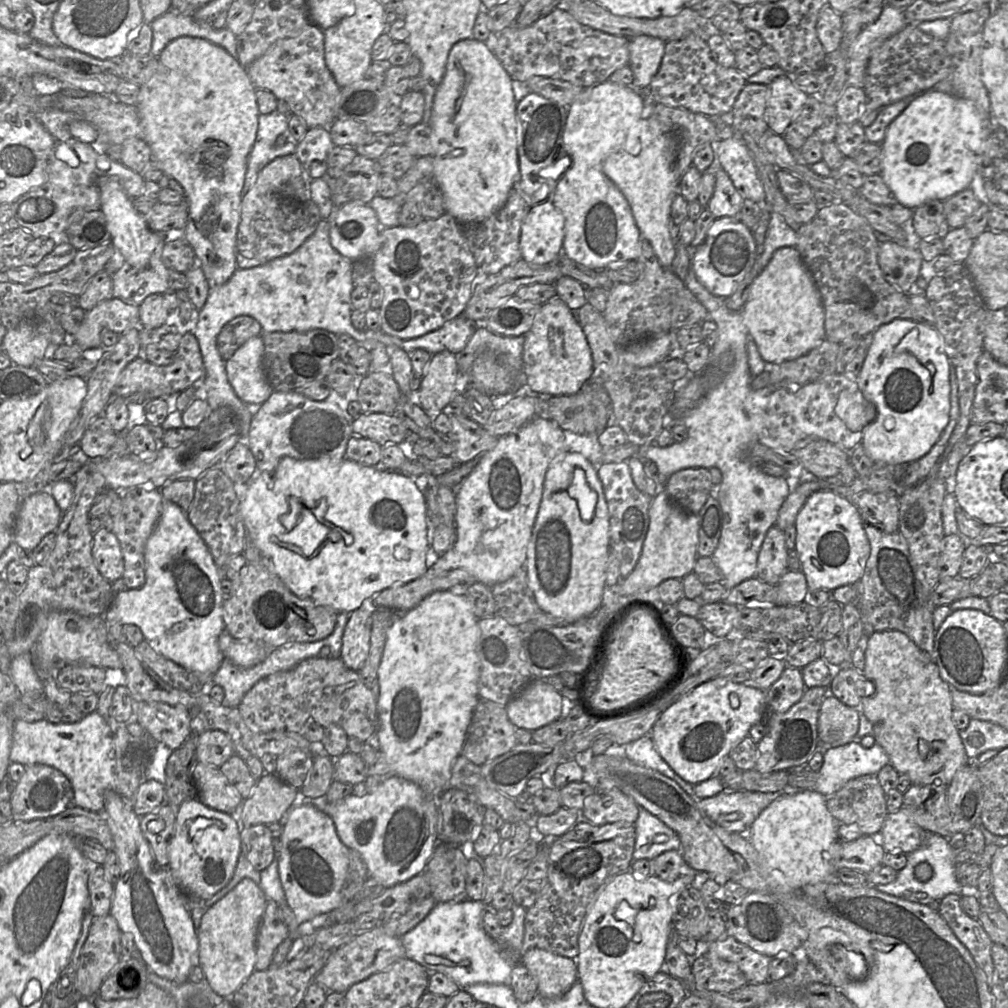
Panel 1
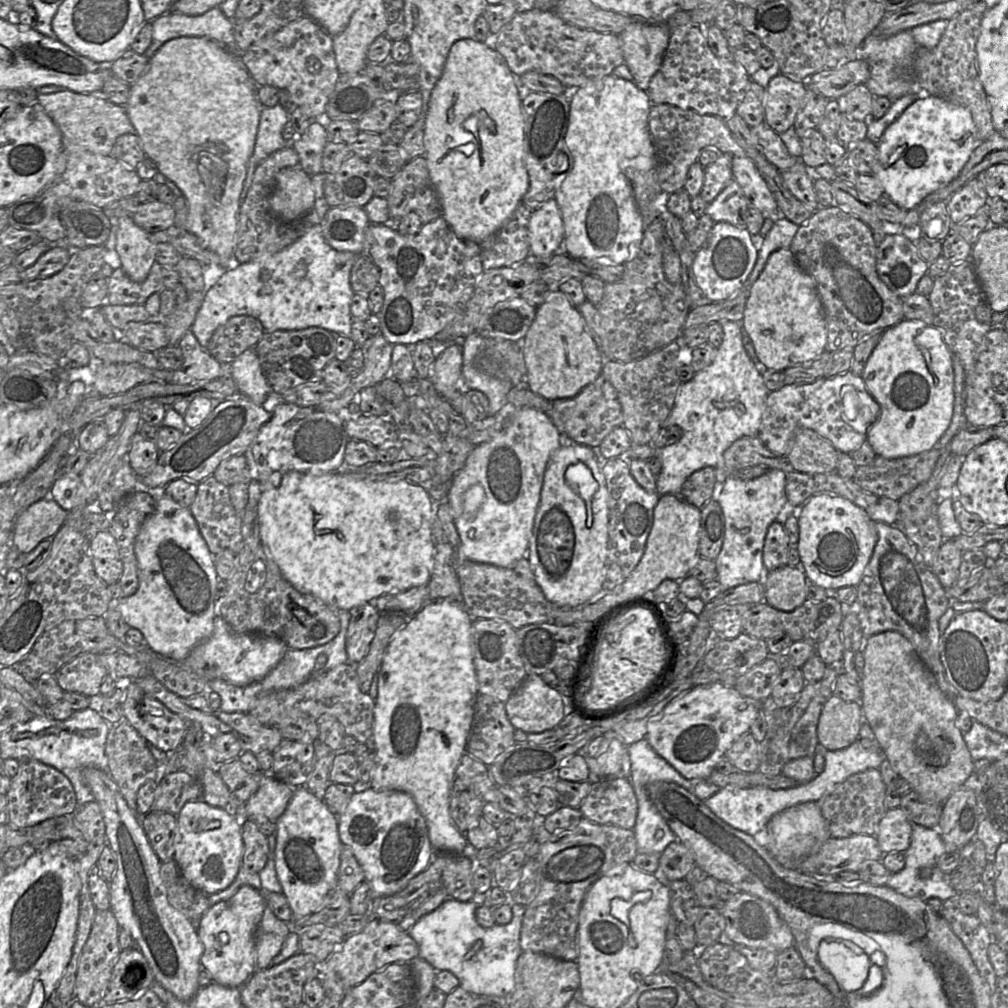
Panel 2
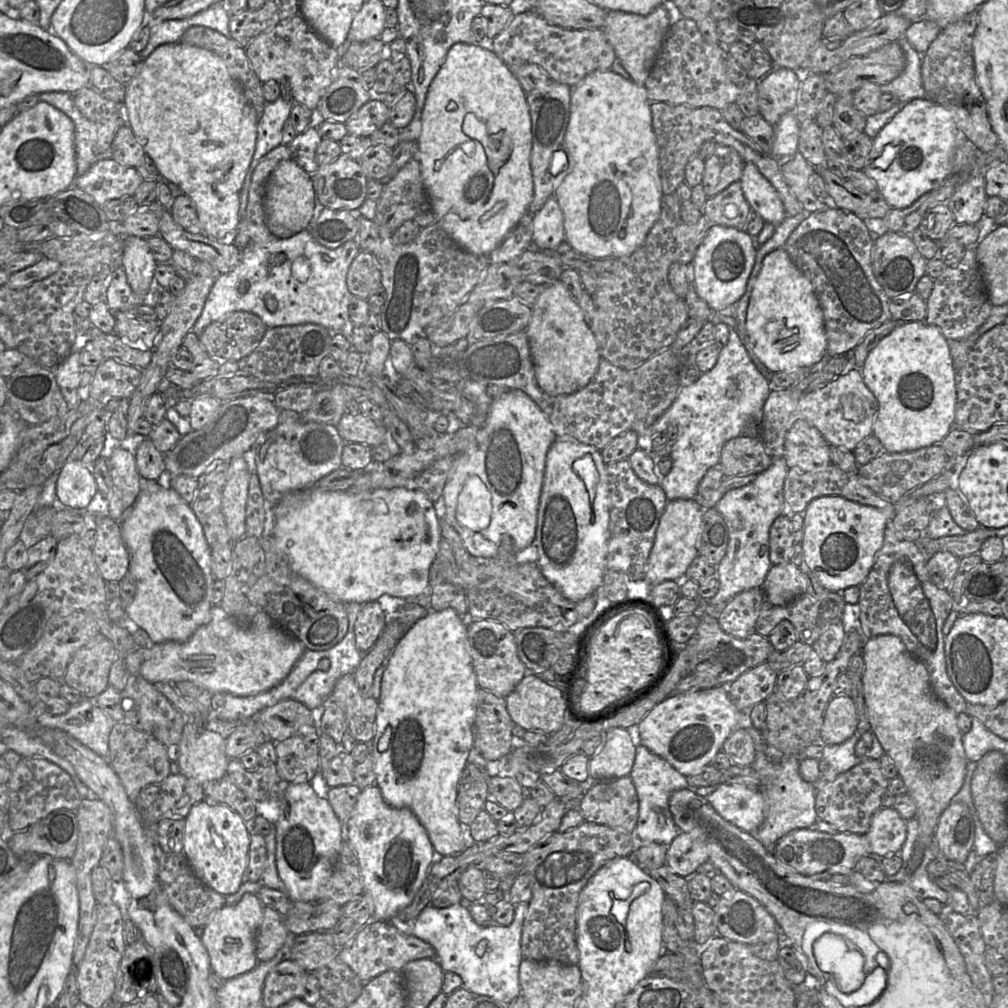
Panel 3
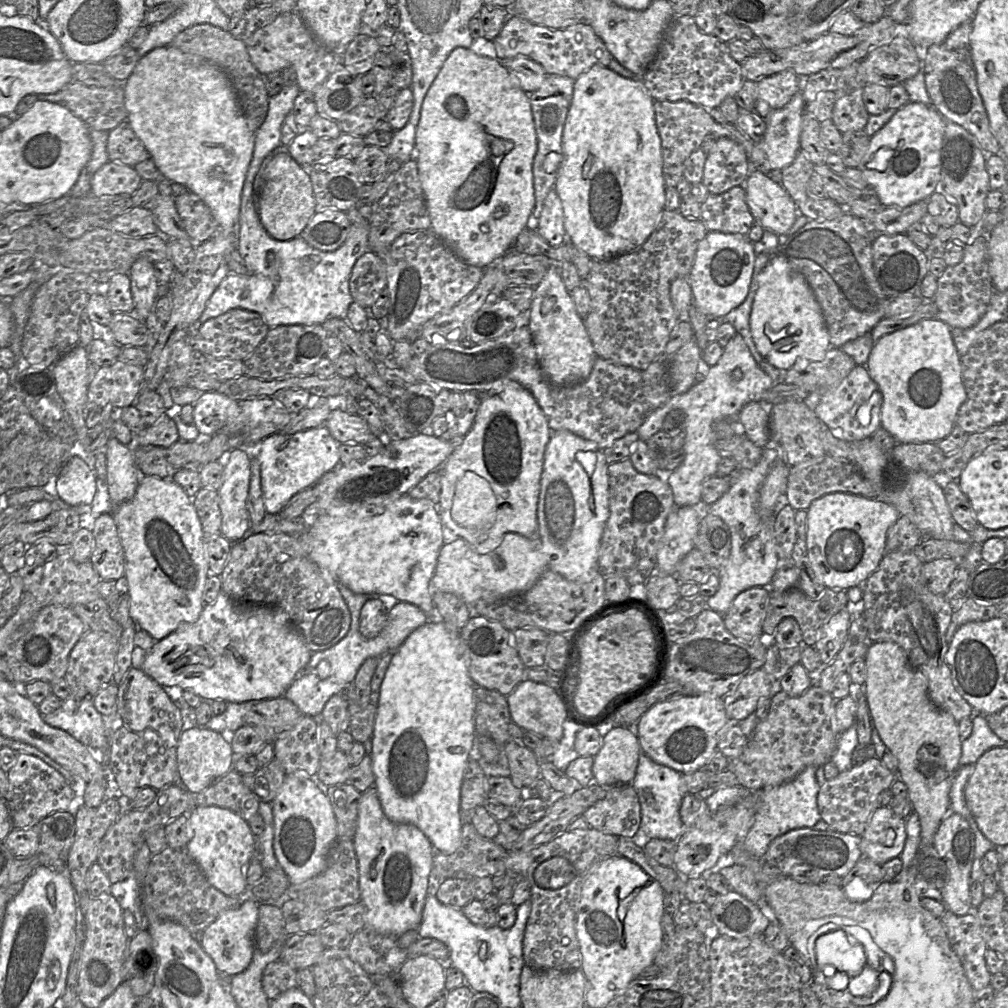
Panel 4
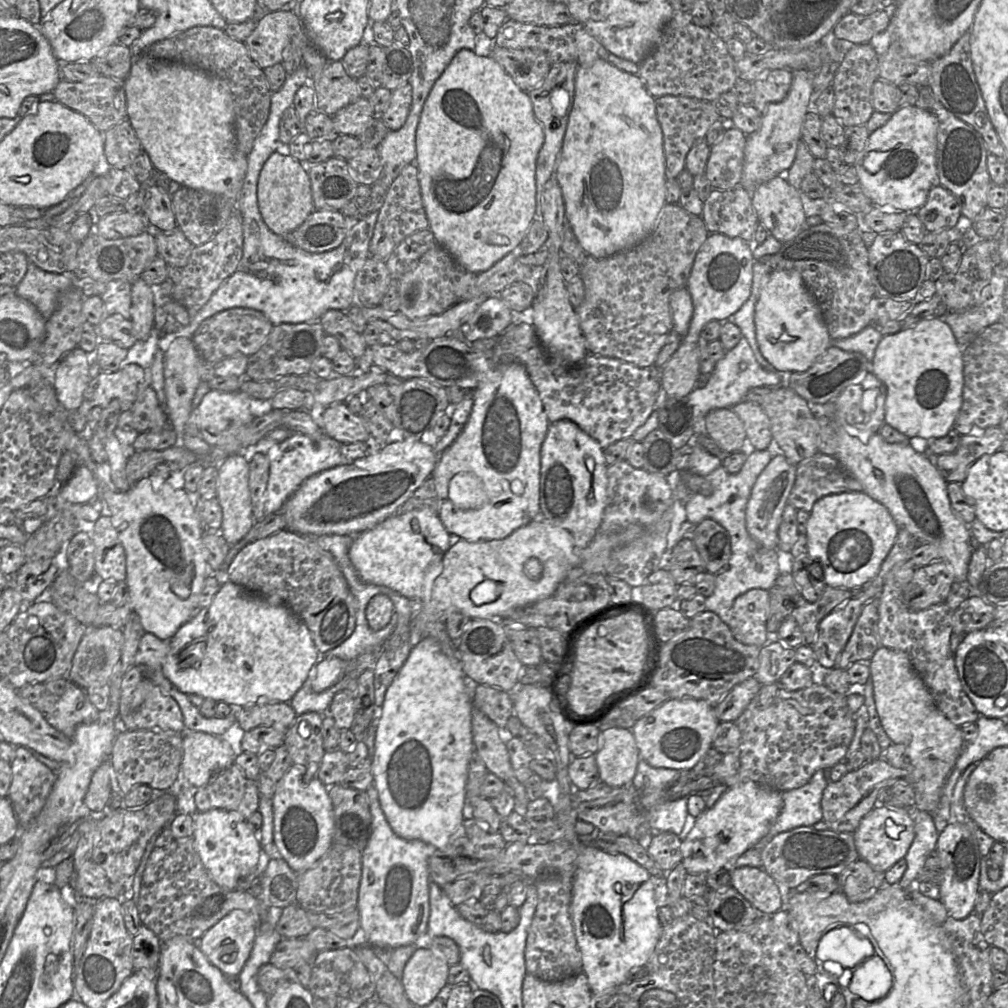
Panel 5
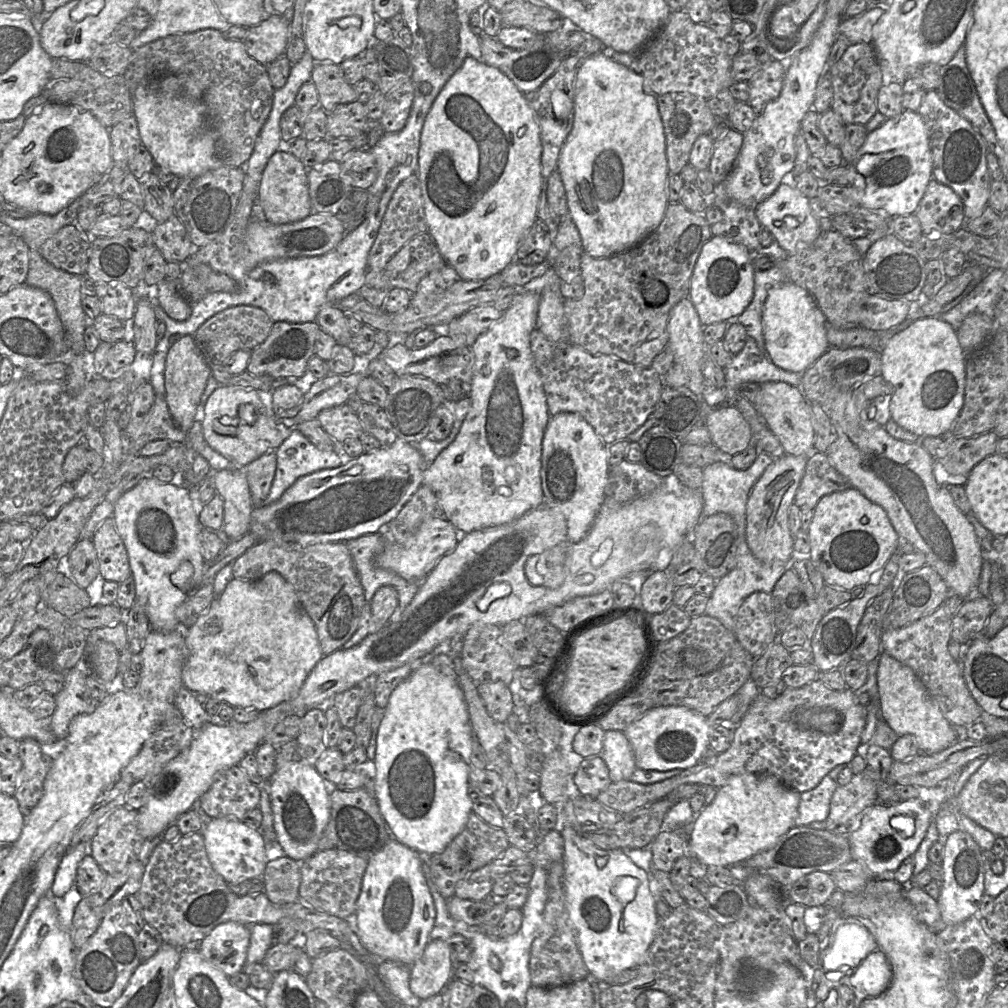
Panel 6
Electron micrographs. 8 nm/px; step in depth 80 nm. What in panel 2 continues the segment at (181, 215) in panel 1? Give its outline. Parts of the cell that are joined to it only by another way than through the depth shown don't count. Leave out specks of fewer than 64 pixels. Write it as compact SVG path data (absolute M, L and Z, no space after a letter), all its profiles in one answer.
M158 200L142 203L132 215L134 223L149 234L162 232L175 226L175 210L173 205Z

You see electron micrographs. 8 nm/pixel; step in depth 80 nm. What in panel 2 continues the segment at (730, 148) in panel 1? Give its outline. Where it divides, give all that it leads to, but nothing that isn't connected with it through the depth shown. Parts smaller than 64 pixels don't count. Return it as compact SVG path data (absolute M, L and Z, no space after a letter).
M748 156L733 157L732 174L733 179L739 184L748 200L748 207L751 205L757 208L763 214L764 218L772 218L776 221L776 216L779 212L777 201L752 159Z

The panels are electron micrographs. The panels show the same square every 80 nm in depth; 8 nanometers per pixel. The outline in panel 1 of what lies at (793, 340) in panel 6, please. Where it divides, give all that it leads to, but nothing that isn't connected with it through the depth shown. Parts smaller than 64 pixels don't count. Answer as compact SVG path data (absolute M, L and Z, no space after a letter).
M782 247L774 252L768 265L753 282L742 316L749 337L756 343L766 364L795 360L819 347L826 339L825 311L821 295L795 247Z

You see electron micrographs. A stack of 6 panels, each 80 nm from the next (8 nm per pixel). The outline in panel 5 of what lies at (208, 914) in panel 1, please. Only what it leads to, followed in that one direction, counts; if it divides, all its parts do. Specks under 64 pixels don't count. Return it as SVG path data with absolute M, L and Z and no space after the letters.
M233 910L212 926L204 935L195 941L207 960L224 975L238 975L243 969L257 935L259 915L243 910Z

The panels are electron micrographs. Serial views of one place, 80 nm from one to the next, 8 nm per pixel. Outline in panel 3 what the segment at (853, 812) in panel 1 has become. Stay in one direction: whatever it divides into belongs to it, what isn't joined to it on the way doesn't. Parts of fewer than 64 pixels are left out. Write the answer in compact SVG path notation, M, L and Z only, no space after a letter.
M862 758L857 765L816 791L815 809L818 820L834 825L838 832L866 834L872 816L882 807L881 798L888 789L889 781L884 776L878 759Z

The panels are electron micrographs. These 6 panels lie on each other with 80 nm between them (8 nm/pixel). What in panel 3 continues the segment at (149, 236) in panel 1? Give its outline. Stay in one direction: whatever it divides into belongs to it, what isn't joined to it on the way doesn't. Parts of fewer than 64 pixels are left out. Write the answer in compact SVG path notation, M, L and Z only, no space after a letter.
M124 236L122 267L131 289L140 297L148 297L154 282L155 261L146 238Z

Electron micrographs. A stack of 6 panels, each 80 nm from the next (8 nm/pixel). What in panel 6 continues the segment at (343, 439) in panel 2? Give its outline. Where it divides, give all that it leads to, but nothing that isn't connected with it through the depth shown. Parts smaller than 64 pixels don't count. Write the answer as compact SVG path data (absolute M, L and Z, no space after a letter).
M293 430L276 450L275 476L262 506L268 506L283 495L300 477L323 469L337 468L342 460L335 450L323 450L312 444L301 432Z

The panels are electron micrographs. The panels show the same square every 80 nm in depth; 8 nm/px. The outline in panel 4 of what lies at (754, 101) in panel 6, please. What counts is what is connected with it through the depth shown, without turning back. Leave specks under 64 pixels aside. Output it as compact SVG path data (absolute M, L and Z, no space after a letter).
M784 70L757 83L755 111L766 117L771 111L784 107L801 91L801 80L792 70Z

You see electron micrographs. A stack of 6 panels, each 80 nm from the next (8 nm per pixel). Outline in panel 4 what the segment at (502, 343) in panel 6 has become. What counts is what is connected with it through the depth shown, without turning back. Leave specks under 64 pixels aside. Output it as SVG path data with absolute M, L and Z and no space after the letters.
M508 382L498 392L482 394L473 426L440 468L439 516L445 529L466 541L477 553L488 554L506 533L537 537L537 509L544 454L552 432L547 418L529 390Z

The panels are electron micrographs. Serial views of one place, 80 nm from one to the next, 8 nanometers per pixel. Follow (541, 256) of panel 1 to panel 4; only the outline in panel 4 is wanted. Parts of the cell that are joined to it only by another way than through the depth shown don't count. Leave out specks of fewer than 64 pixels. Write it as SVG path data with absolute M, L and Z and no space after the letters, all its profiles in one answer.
M555 189L548 193L540 217L533 225L549 245L556 247L566 243L562 203Z

